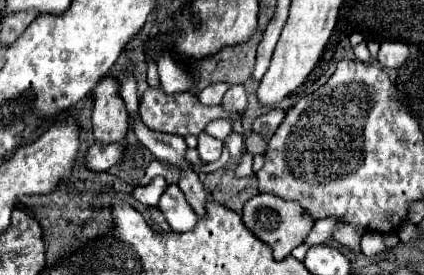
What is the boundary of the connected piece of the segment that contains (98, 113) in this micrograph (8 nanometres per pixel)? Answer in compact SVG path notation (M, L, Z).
M105 77L95 87L95 101L93 101L93 137L97 143L111 145L129 145L127 131L129 131L129 117L125 111L123 99L117 95L119 83L113 77Z

